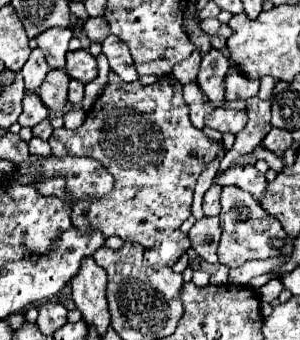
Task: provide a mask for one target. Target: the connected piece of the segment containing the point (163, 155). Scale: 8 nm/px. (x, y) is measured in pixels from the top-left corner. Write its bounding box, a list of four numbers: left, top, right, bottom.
[48,71,218,249]

